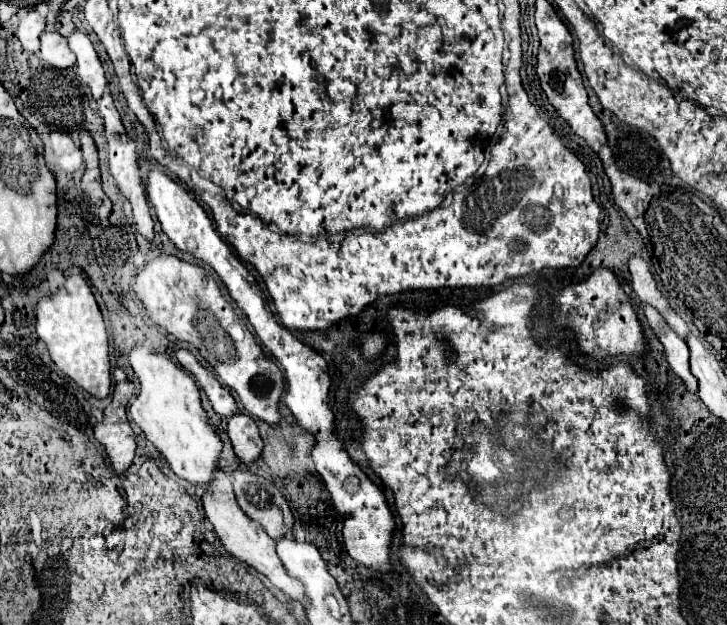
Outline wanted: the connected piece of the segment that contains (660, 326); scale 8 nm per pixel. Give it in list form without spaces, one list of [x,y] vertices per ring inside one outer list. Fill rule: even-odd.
[[[642,305],[644,307],[644,315],[648,319],[648,325],[654,329],[656,337],[660,339],[660,343],[664,345],[664,353],[666,359],[672,367],[672,371],[686,383],[688,391],[696,393],[698,389],[698,381],[696,377],[690,373],[690,365],[688,365],[688,345],[684,343],[684,339],[680,339],[670,327],[668,323],[662,319],[662,315],[652,307],[652,305]]]

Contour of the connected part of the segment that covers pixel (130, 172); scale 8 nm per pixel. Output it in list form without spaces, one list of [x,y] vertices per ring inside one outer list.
[[[104,91],[102,99],[98,101],[98,111],[104,117],[104,127],[106,127],[106,139],[108,139],[108,163],[110,163],[110,173],[116,179],[118,189],[128,197],[128,201],[132,203],[132,213],[134,213],[134,221],[138,225],[138,231],[146,237],[152,239],[154,237],[154,221],[150,217],[150,207],[148,207],[148,199],[144,193],[144,179],[140,177],[140,167],[138,167],[138,153],[136,153],[136,143],[128,139],[124,125],[120,121],[120,115],[114,107],[112,95],[110,91]]]

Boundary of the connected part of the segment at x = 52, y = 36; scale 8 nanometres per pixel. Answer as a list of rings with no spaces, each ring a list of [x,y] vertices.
[[[46,31],[40,35],[40,55],[54,69],[68,69],[76,63],[74,53],[68,49],[68,43],[60,33]]]

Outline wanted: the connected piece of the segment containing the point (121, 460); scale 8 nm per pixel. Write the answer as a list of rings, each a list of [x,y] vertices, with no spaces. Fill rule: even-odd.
[[[132,381],[114,385],[112,401],[104,409],[104,421],[94,425],[94,437],[104,445],[116,473],[124,473],[134,459],[134,433],[126,417],[126,405],[134,393]]]

